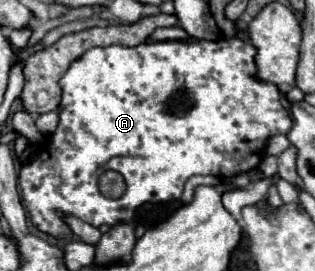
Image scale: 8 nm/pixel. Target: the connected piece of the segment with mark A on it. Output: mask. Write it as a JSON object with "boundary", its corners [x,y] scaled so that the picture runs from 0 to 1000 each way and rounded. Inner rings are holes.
{"boundary":[[[717,140],[717,148],[692,148],[692,155],[654,155],[654,148],[590,148],[590,155],[457,155],[444,170],[406,177],[406,170],[337,170],[337,177],[286,177],[279,192],[267,192],[254,214],[241,214],[222,251],[210,258],[210,273],[190,295],[197,317],[197,369],[184,384],[184,472],[171,494],[152,502],[140,554],[127,568],[114,568],[108,583],[95,583],[89,598],[76,598],[57,664],[63,664],[63,701],[70,701],[70,731],[76,731],[76,760],[95,790],[102,827],[140,856],[159,863],[171,878],[222,878],[229,856],[216,841],[216,827],[203,819],[203,797],[241,797],[292,834],[368,834],[375,819],[419,819],[425,812],[425,775],[463,745],[483,753],[514,753],[514,745],[552,745],[571,738],[578,701],[584,701],[584,672],[603,649],[622,642],[667,642],[686,657],[737,657],[762,635],[787,635],[800,620],[813,620],[825,605],[825,590],[838,583],[838,546],[851,509],[876,502],[876,494],[914,494],[927,472],[927,435],[914,421],[914,406],[889,384],[889,339],[870,310],[838,303],[806,288],[813,273],[813,236],[806,236],[806,199],[813,177],[794,155],[768,155],[756,140]],[[337,627],[368,627],[394,649],[400,664],[400,708],[387,731],[375,738],[349,738],[330,731],[311,701],[311,649]]]}

